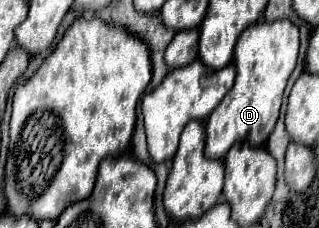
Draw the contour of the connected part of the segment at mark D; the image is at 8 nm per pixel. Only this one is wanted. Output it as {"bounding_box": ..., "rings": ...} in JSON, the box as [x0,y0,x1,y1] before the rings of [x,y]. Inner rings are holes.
{"bounding_box":[205,19,299,159],"rings":[[[287,19],[273,23],[255,23],[247,27],[235,45],[235,85],[229,95],[215,107],[205,125],[205,155],[209,159],[223,159],[229,147],[237,139],[251,137],[253,145],[263,145],[271,135],[279,109],[283,91],[291,71],[295,69],[299,53],[299,31]]]}

